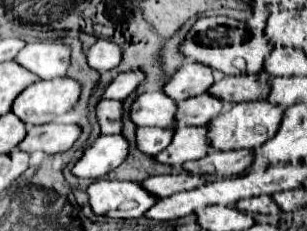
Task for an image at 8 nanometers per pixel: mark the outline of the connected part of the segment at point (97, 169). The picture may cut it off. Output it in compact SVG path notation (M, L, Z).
M100 135L72 167L76 177L100 179L108 171L116 169L128 155L128 143L122 135Z

